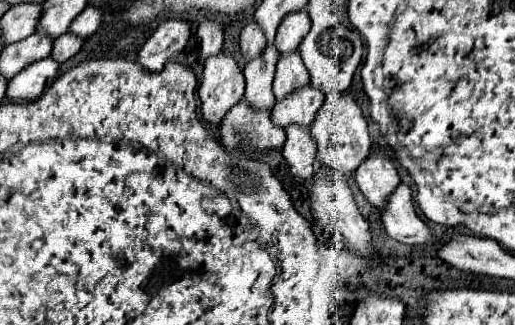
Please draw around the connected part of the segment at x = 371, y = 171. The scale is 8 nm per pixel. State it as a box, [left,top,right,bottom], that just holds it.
[356,153,400,211]

